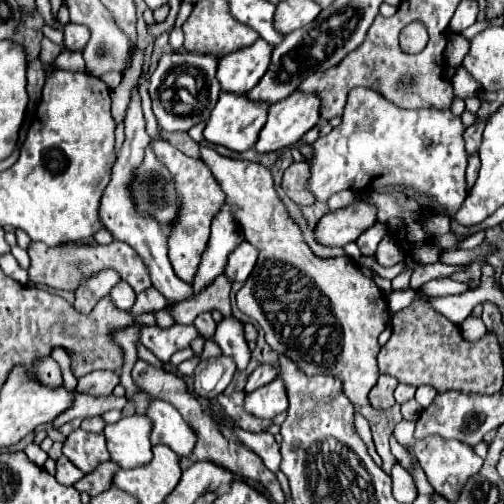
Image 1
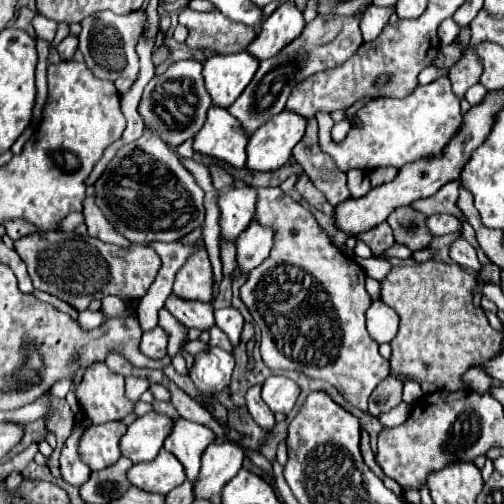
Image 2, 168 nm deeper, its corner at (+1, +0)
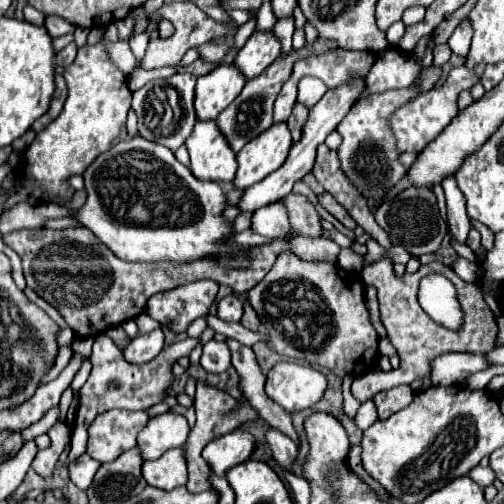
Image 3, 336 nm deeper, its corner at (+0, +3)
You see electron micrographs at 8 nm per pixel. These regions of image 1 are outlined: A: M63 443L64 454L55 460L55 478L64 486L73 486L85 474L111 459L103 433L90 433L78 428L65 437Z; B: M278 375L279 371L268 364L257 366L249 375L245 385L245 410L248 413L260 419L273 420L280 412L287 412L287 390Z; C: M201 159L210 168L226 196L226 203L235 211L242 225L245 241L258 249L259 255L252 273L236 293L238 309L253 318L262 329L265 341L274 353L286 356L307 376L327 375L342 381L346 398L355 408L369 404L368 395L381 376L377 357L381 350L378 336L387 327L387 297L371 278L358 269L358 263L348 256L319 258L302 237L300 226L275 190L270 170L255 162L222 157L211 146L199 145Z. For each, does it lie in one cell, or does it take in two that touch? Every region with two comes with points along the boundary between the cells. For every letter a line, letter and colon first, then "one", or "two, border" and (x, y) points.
A: two, border (63, 455), (74, 464), (84, 474)
B: two, border (277, 377), (261, 385), (246, 393)
C: one

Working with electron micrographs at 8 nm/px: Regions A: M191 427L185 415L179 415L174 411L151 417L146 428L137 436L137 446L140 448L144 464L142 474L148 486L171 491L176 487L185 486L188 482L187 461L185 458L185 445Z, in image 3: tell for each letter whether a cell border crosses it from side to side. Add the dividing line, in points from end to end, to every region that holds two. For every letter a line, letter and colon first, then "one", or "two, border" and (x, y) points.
A: two, border (182, 448), (169, 448), (157, 458), (145, 460)

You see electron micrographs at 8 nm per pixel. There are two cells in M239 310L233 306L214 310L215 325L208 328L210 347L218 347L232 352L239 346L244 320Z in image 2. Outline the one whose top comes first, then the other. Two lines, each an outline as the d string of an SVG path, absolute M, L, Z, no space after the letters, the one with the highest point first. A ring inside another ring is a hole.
M233 306L214 310L215 325L218 326L232 344L232 351L239 346L241 334L244 327L244 320L239 310Z
M211 326L211 328L208 328L208 332L209 336L211 336L208 343L210 347L218 347L232 352L232 344L230 344L229 338L218 326Z

